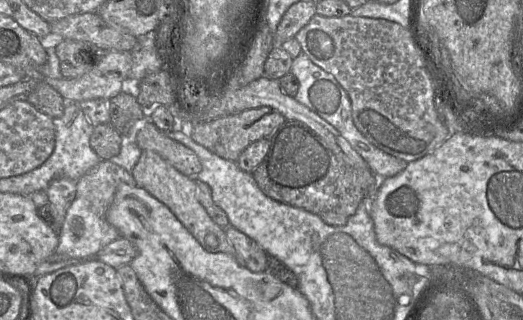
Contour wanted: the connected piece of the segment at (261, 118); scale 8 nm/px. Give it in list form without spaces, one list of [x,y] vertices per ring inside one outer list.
[[[263,106],[211,121],[193,123],[190,128],[190,137],[217,156],[236,162],[246,147],[255,141],[269,137],[285,121],[286,118],[277,110]]]

